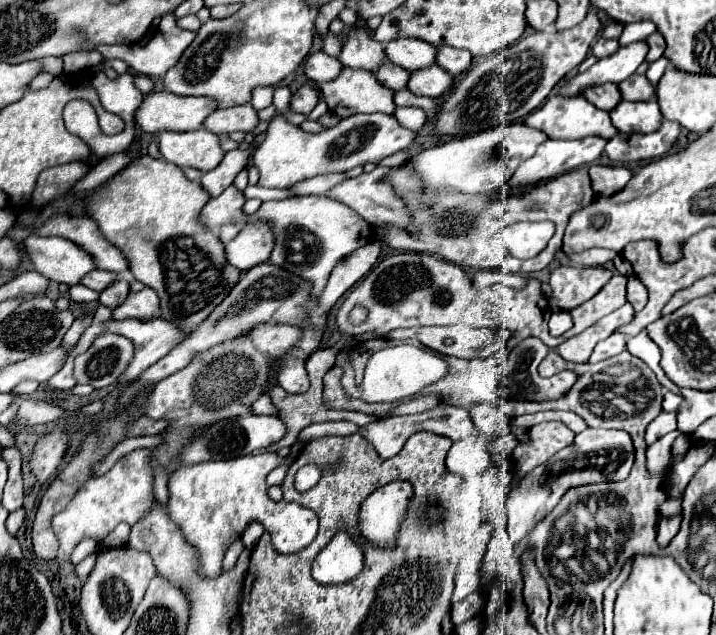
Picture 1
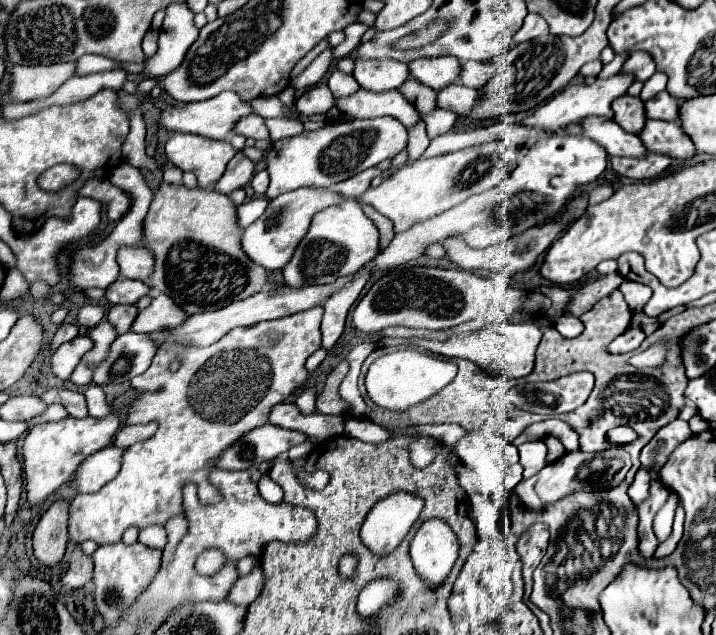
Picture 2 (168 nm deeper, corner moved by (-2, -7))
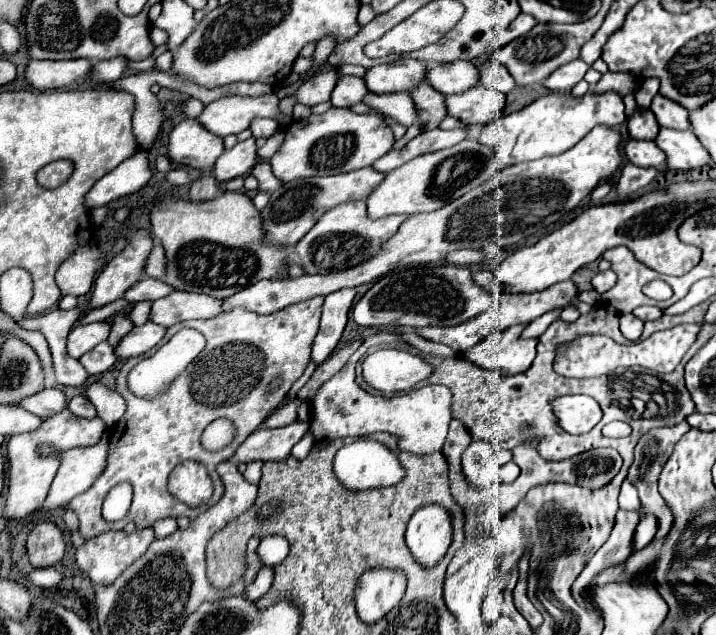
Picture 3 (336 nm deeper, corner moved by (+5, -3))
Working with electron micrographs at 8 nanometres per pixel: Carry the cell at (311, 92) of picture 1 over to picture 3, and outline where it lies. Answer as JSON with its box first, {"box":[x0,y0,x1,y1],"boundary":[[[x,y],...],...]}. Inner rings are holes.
{"box":[296,70,338,106],"boundary":[[[336,70],[320,72],[320,74],[312,76],[310,80],[306,80],[298,88],[296,98],[298,98],[300,104],[306,104],[306,106],[328,102],[330,94],[332,94],[332,88],[336,86],[336,82],[338,82],[338,72]]]}

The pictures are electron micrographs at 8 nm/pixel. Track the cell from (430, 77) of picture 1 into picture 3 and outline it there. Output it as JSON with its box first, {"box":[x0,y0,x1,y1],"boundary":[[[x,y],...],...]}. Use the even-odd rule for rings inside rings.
{"box":[446,84,506,124],"boundary":[[[482,84],[474,86],[462,94],[452,94],[446,98],[448,114],[464,124],[492,124],[504,112],[506,96],[498,90],[488,90]]]}

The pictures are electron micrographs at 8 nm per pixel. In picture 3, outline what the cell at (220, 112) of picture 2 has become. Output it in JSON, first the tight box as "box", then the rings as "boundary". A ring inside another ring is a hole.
{"box":[198,92,292,138],"boundary":[[[274,92],[258,98],[226,96],[208,104],[198,116],[198,122],[220,138],[228,134],[240,134],[250,126],[254,118],[274,118],[280,124],[288,124],[288,120],[292,118],[286,118],[278,110],[278,102],[280,100]]]}

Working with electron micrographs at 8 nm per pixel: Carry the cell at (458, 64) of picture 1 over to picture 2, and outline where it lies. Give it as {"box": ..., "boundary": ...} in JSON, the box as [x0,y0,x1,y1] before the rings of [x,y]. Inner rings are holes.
{"box":[459,62,495,88],"boundary":[[[463,62],[463,72],[459,72],[459,80],[463,86],[481,88],[491,76],[495,68],[485,62]]]}

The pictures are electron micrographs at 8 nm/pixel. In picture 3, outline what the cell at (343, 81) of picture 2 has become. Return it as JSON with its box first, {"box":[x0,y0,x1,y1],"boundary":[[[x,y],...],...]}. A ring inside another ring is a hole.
{"box":[332,76,368,108],"boundary":[[[342,76],[332,92],[332,106],[336,108],[350,108],[364,100],[368,94],[368,88],[362,78],[356,76]]]}

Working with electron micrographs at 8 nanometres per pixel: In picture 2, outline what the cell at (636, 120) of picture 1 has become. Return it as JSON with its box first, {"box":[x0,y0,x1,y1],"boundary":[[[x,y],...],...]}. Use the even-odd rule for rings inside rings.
{"box":[639,120,697,160],"boundary":[[[647,120],[643,132],[639,132],[639,138],[643,140],[647,150],[669,154],[679,160],[687,160],[697,152],[693,142],[687,138],[687,134],[677,122]]]}

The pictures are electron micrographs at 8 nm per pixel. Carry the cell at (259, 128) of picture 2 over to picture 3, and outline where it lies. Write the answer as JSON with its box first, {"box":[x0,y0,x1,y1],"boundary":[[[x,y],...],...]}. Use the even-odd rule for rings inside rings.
{"box":[250,118,278,138],"boundary":[[[256,118],[256,120],[250,124],[250,130],[252,130],[252,134],[254,134],[256,138],[260,138],[260,136],[270,138],[270,136],[278,130],[278,124],[276,124],[276,120],[272,120],[272,118]]]}

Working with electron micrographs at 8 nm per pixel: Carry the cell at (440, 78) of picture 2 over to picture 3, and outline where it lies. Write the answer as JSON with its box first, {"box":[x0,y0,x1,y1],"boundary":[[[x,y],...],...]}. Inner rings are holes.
{"box":[428,60,478,94],"boundary":[[[456,60],[448,64],[432,66],[428,72],[428,82],[442,94],[460,94],[478,84],[478,68],[468,60]]]}

